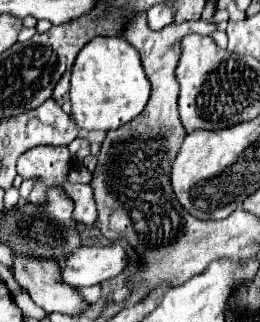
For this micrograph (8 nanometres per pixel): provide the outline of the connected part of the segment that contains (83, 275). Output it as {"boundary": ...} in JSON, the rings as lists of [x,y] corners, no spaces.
{"boundary":[[[114,243],[110,247],[78,247],[60,261],[62,283],[80,289],[104,283],[128,267],[124,249]]]}

